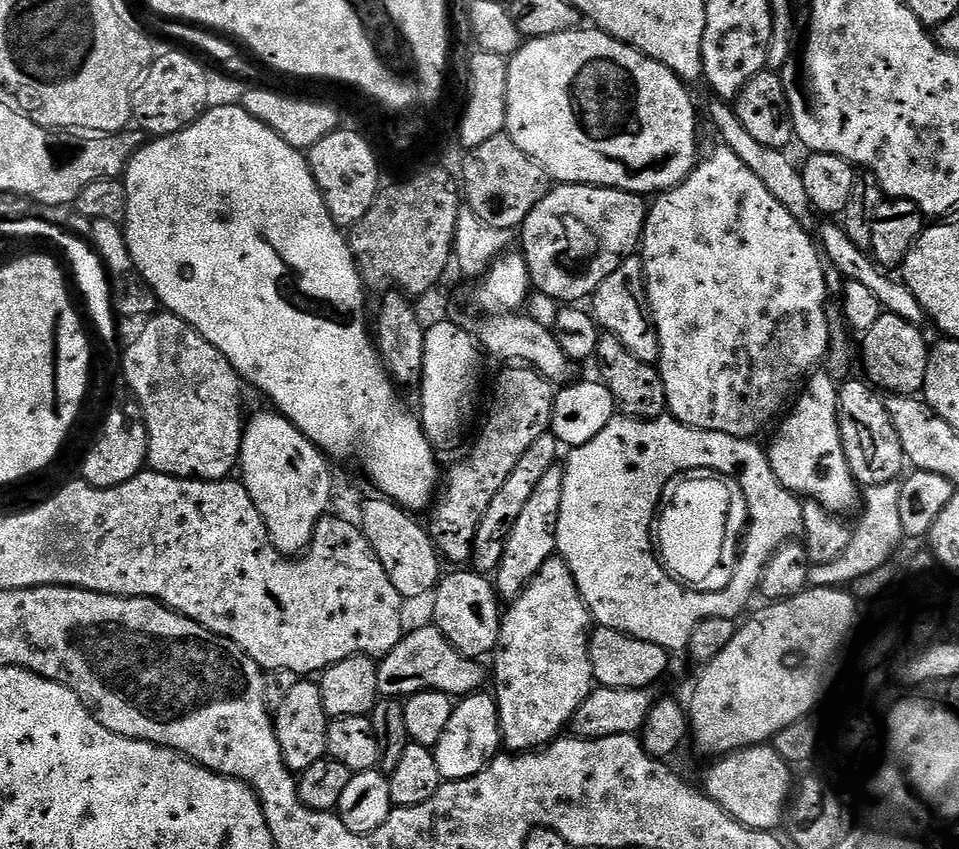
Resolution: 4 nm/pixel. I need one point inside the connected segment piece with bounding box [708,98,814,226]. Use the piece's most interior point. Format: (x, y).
(780, 175)

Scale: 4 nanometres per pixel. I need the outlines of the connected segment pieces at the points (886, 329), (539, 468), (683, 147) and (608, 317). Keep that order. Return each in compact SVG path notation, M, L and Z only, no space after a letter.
M884 312L870 326L868 332L863 333L864 340L864 372L867 383L875 386L881 393L894 396L916 396L923 393L924 383L926 382L926 370L928 369L928 353L930 351L929 341L924 341L925 333L916 328L906 318L898 318L893 312Z
M551 431L542 434L542 438L534 441L527 448L526 454L522 454L522 459L519 460L518 466L514 466L510 478L506 478L506 482L502 482L502 487L498 489L498 494L494 494L494 502L490 502L490 506L478 526L478 534L474 538L470 564L475 571L481 574L495 573L496 567L502 562L502 554L506 550L510 530L514 526L518 514L522 514L522 506L526 506L530 494L534 494L534 486L538 486L542 474L546 474L546 470L557 467L556 451L561 451L561 448L560 441L552 435Z
M588 26L583 30L559 32L546 38L529 39L521 43L520 49L508 60L508 81L506 82L506 135L515 142L518 150L530 154L534 162L538 162L556 184L592 184L595 188L617 188L627 192L641 194L659 194L678 186L696 169L698 157L701 155L700 144L696 141L696 104L687 92L685 81L679 80L662 62L654 62L654 58L644 56L629 44L623 44L608 36L605 32Z
M639 255L622 262L622 266L618 266L618 270L614 270L614 274L610 274L610 278L606 278L606 282L602 282L602 286L598 286L598 290L592 293L590 313L599 327L614 334L614 338L618 338L618 342L622 342L622 346L626 346L626 350L634 354L634 358L647 364L659 365L660 347L648 311L648 295L644 289L644 267Z

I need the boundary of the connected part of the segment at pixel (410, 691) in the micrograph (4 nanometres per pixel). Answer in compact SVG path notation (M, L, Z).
M434 626L416 628L409 631L377 663L378 690L384 698L407 698L419 692L445 692L453 698L463 698L481 691L484 685L483 663L469 660L458 650L450 646L450 642Z

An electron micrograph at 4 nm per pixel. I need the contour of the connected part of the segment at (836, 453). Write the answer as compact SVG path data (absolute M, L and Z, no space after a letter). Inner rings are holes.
M823 370L813 371L807 377L802 391L795 397L794 403L791 405L791 408L793 407L792 413L790 413L790 408L787 415L779 421L779 424L781 423L780 429L773 434L772 445L767 445L766 448L770 466L774 470L778 482L782 482L782 486L787 492L799 494L809 501L816 501L826 511L835 514L852 511L852 513L855 513L862 504L861 485L857 484L854 477L852 477L852 471L846 462L844 447L842 446L842 436L838 426L838 418L836 417L839 393L838 384L831 381Z

